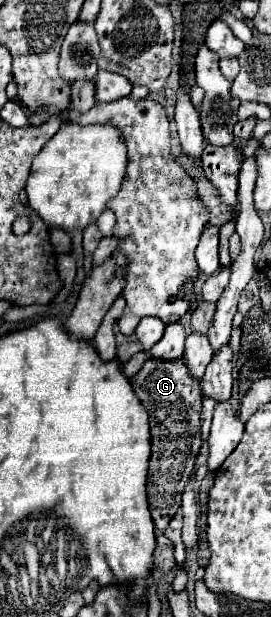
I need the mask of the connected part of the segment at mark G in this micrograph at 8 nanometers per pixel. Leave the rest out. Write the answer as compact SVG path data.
M150 359L144 363L142 371L130 381L136 397L150 413L152 457L148 469L148 501L156 529L164 531L170 519L180 509L182 489L190 477L190 469L194 469L198 451L202 447L200 439L202 393L198 381L190 381L184 361Z

